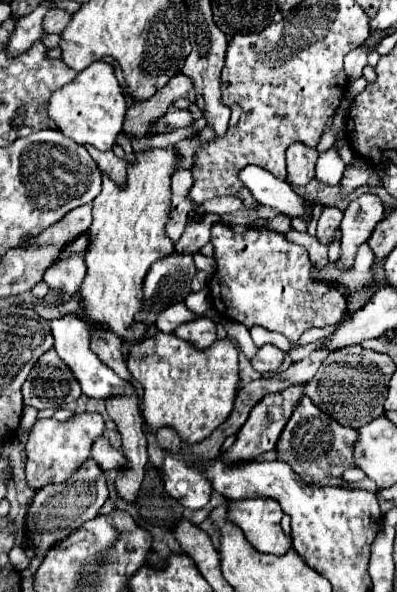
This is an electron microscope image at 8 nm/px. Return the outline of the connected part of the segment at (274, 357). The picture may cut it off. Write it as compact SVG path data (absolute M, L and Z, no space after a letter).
M265 344L257 350L251 364L257 372L275 372L283 364L283 350L273 344Z

